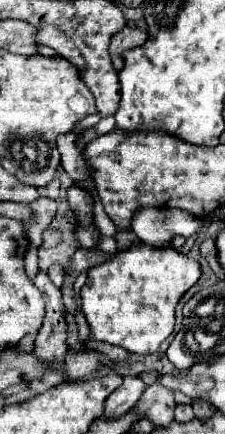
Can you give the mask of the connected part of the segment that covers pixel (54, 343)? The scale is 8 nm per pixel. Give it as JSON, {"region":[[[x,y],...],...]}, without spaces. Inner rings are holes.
{"region":[[[38,273],[34,279],[34,285],[42,291],[42,297],[46,301],[46,315],[42,329],[36,335],[34,351],[38,351],[40,359],[58,359],[66,355],[66,319],[64,319],[64,303],[62,303],[62,293],[54,283],[48,279],[46,273]]]}

